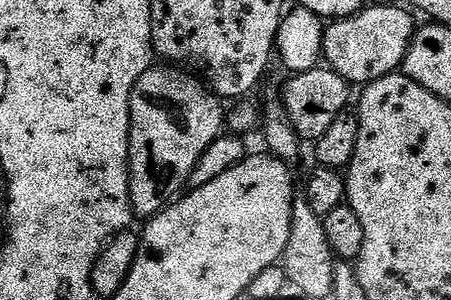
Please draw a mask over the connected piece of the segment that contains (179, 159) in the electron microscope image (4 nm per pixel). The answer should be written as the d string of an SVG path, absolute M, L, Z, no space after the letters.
M154 65L151 66L149 71L142 74L140 81L136 81L136 85L130 94L130 209L137 218L139 215L139 220L150 219L167 206L166 190L169 187L183 186L182 188L185 188L187 186L192 169L196 169L196 161L200 161L200 153L204 153L204 149L208 149L208 145L212 145L212 141L223 132L224 110L222 111L222 106L224 106L223 100L215 95L201 78L195 77L182 69L171 69L166 65Z

